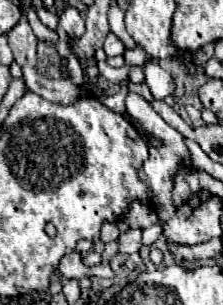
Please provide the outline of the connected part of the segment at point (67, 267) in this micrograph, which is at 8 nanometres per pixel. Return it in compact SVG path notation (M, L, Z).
M71 251L67 253L61 261L59 261L59 273L65 279L83 279L83 277L102 277L111 278L114 275L109 265L95 265L95 267L87 267L83 263L83 257L79 251Z

